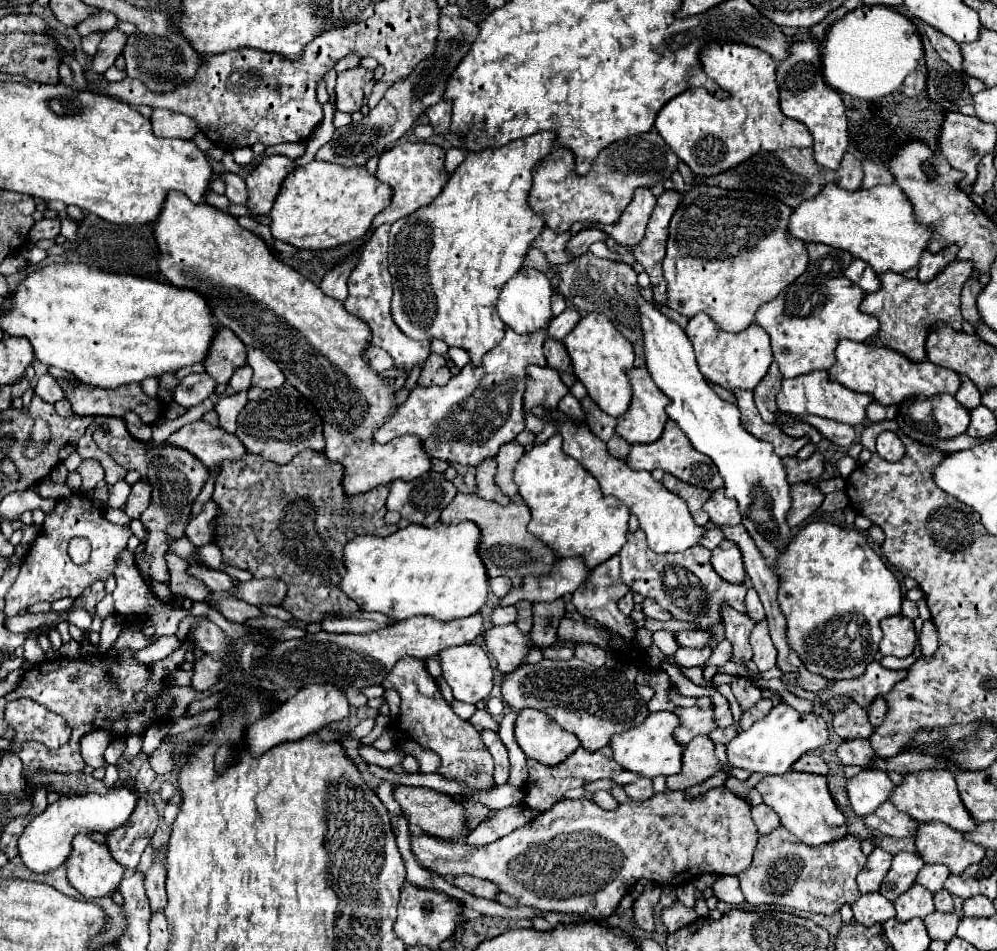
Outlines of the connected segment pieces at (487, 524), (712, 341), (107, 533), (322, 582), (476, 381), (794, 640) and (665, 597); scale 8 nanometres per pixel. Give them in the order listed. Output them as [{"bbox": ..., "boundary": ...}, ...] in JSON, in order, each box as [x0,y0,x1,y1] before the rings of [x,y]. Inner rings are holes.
[{"bbox":[439,493,557,577],"boundary":[[[475,493],[471,495],[457,495],[457,499],[453,499],[453,503],[449,503],[439,517],[441,523],[463,523],[463,521],[473,521],[479,531],[481,531],[481,539],[479,539],[479,557],[487,569],[487,577],[525,577],[525,575],[543,575],[545,571],[549,571],[549,567],[553,567],[553,563],[557,561],[555,553],[545,547],[539,539],[535,539],[529,531],[527,531],[527,523],[531,521],[531,513],[523,503],[509,503],[505,507],[501,507],[499,503],[493,501],[485,501],[481,497],[477,497]]]},{"bbox":[685,315,773,391],"boundary":[[[695,315],[689,319],[685,333],[689,335],[693,347],[695,347],[695,355],[697,355],[697,363],[701,373],[705,375],[705,379],[709,383],[721,385],[723,389],[749,389],[753,391],[757,387],[757,383],[765,377],[773,355],[771,355],[771,345],[769,345],[769,335],[765,335],[765,331],[761,331],[761,327],[757,327],[755,323],[749,325],[745,331],[733,335],[727,331],[721,331],[707,315]]]},{"bbox":[5,495,131,615],"boundary":[[[71,495],[59,501],[57,509],[45,517],[43,529],[33,541],[25,561],[21,563],[21,571],[5,595],[5,615],[17,615],[21,609],[27,609],[39,601],[57,601],[65,597],[79,597],[85,587],[89,587],[95,579],[107,579],[113,573],[117,555],[127,547],[131,537],[129,525],[115,525],[103,517],[103,511],[95,507],[87,497]],[[73,537],[87,537],[91,543],[91,559],[81,567],[75,565],[67,553],[67,545]]]},{"bbox":[213,451,397,623],"boundary":[[[301,451],[285,465],[265,463],[265,459],[261,459],[259,455],[249,453],[239,461],[223,461],[221,473],[215,483],[213,499],[221,507],[215,519],[215,543],[223,553],[223,563],[247,569],[257,579],[283,579],[287,585],[285,609],[303,623],[319,623],[321,615],[349,615],[357,611],[359,607],[349,597],[345,597],[341,589],[337,589],[337,581],[343,575],[341,551],[345,543],[357,535],[387,537],[397,531],[397,525],[387,525],[383,521],[383,515],[387,513],[385,499],[389,493],[385,485],[379,485],[363,495],[355,495],[353,499],[349,499],[343,495],[345,491],[341,491],[341,479],[341,465],[329,463],[323,453]]]},{"bbox":[373,327,547,465],"boundary":[[[511,327],[499,345],[485,353],[481,367],[465,365],[453,375],[447,387],[415,387],[407,401],[389,413],[385,423],[375,429],[373,439],[387,443],[401,435],[415,435],[431,459],[459,465],[477,465],[481,459],[495,457],[503,443],[509,443],[525,429],[523,391],[527,365],[547,365],[543,355],[545,329],[517,335]]]},{"bbox":[775,521,901,679],"boundary":[[[811,521],[791,539],[787,549],[775,561],[779,575],[777,601],[787,621],[787,643],[799,655],[803,665],[827,679],[861,677],[875,659],[875,645],[881,641],[879,621],[897,615],[901,609],[901,587],[881,557],[869,547],[867,537],[855,529],[843,529],[825,521]]]},{"bbox":[621,529,747,629],"boundary":[[[637,529],[635,533],[627,533],[627,543],[623,545],[621,553],[621,577],[625,585],[643,597],[653,597],[661,607],[665,607],[675,619],[695,623],[701,629],[713,629],[721,623],[719,607],[721,603],[733,605],[737,611],[745,613],[745,593],[747,589],[743,585],[731,585],[725,579],[721,579],[709,559],[711,551],[693,545],[679,553],[655,553],[649,549],[645,541],[645,533]]]}]

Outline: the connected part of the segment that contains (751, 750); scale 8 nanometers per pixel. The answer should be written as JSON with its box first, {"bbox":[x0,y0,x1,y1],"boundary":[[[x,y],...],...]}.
{"bbox":[727,703,827,775],"boundary":[[[779,703],[771,709],[771,713],[753,723],[753,727],[739,731],[735,739],[727,743],[727,763],[729,767],[745,769],[749,773],[763,775],[783,775],[791,769],[791,765],[805,753],[823,747],[827,741],[827,723],[825,719],[807,713],[801,715],[785,703]]]}

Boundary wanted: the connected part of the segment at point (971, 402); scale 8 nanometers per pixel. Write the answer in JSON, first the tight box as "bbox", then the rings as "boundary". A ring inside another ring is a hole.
{"bbox":[955,375,981,409],"boundary":[[[959,375],[959,377],[961,377],[961,387],[959,387],[959,391],[955,393],[955,399],[957,399],[963,407],[967,407],[967,409],[977,407],[977,405],[981,403],[981,393],[979,393],[979,389],[977,389],[975,383],[971,383],[965,375]]]}

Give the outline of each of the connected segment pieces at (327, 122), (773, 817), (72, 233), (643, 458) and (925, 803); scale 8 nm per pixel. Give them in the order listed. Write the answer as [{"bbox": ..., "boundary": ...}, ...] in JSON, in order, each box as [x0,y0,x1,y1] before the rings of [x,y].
[{"bbox":[295,99,335,167],"boundary":[[[331,99],[323,105],[323,120],[321,125],[314,131],[306,145],[303,156],[295,160],[295,167],[302,167],[314,160],[315,153],[333,137],[335,127],[333,126],[334,108]]]},{"bbox":[751,803,779,835],"boundary":[[[763,803],[751,807],[751,815],[753,815],[753,821],[755,821],[755,825],[757,825],[757,829],[759,829],[761,835],[777,829],[777,825],[779,825],[777,813],[771,807],[765,807]]]},{"bbox":[61,217,77,243],"boundary":[[[61,217],[61,233],[67,237],[67,241],[73,243],[77,239],[77,221],[69,217]]]},{"bbox":[625,419,723,491],"boundary":[[[671,419],[667,421],[667,425],[663,429],[663,435],[657,441],[647,443],[647,445],[631,445],[631,451],[625,457],[625,463],[635,471],[639,471],[639,469],[653,471],[653,469],[659,467],[665,473],[671,473],[671,475],[675,475],[677,479],[681,479],[689,485],[703,487],[703,489],[709,489],[709,491],[715,491],[715,489],[723,487],[723,479],[721,479],[719,471],[713,467],[713,461],[707,455],[701,455],[699,451],[695,451],[693,445],[689,443],[689,439],[685,437],[685,433]]]},{"bbox":[889,769,977,833],"boundary":[[[927,769],[927,771],[915,771],[915,773],[903,775],[903,781],[893,787],[889,801],[899,811],[907,813],[911,819],[919,823],[921,821],[941,821],[961,833],[973,831],[973,827],[977,827],[977,823],[973,823],[973,817],[965,811],[965,805],[961,803],[955,777],[949,769]]]}]

